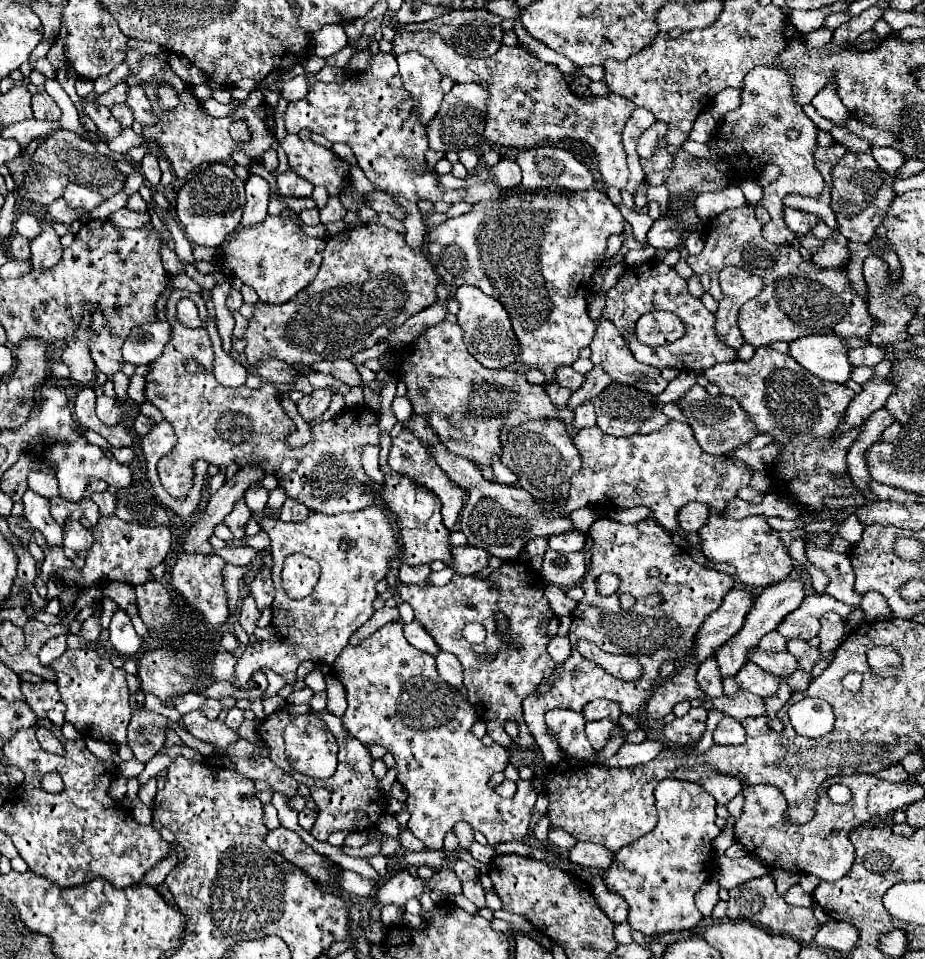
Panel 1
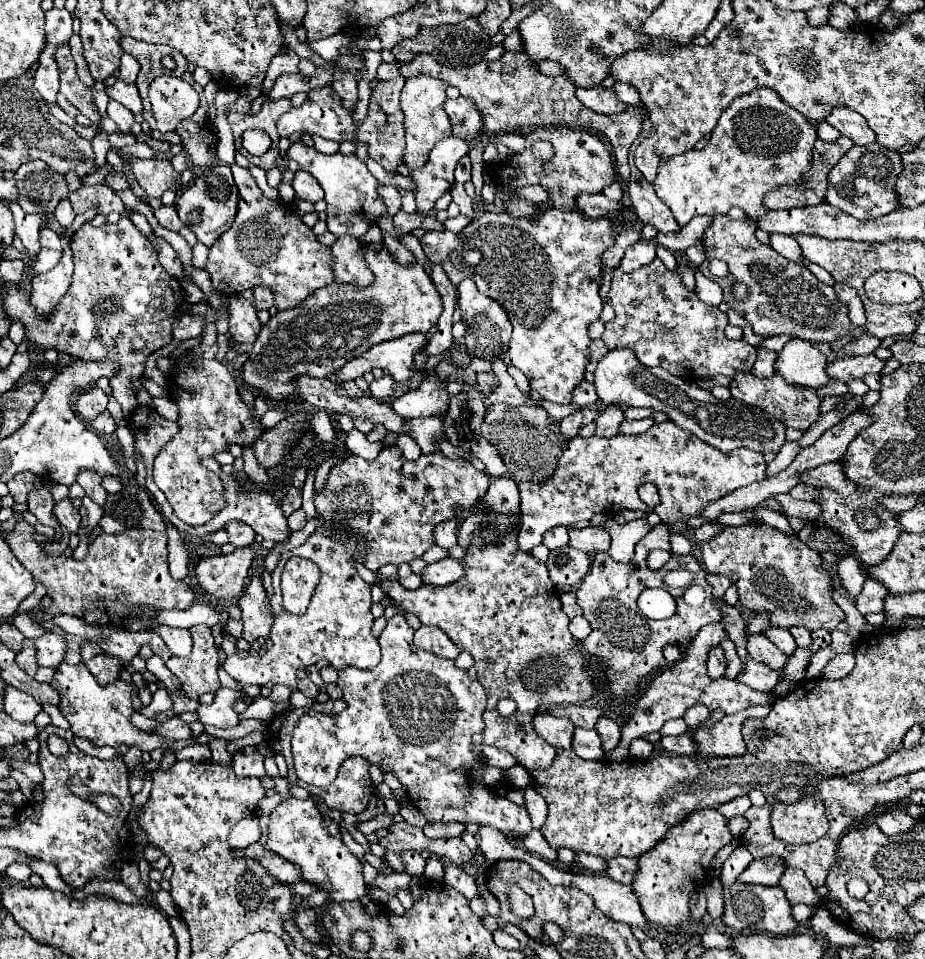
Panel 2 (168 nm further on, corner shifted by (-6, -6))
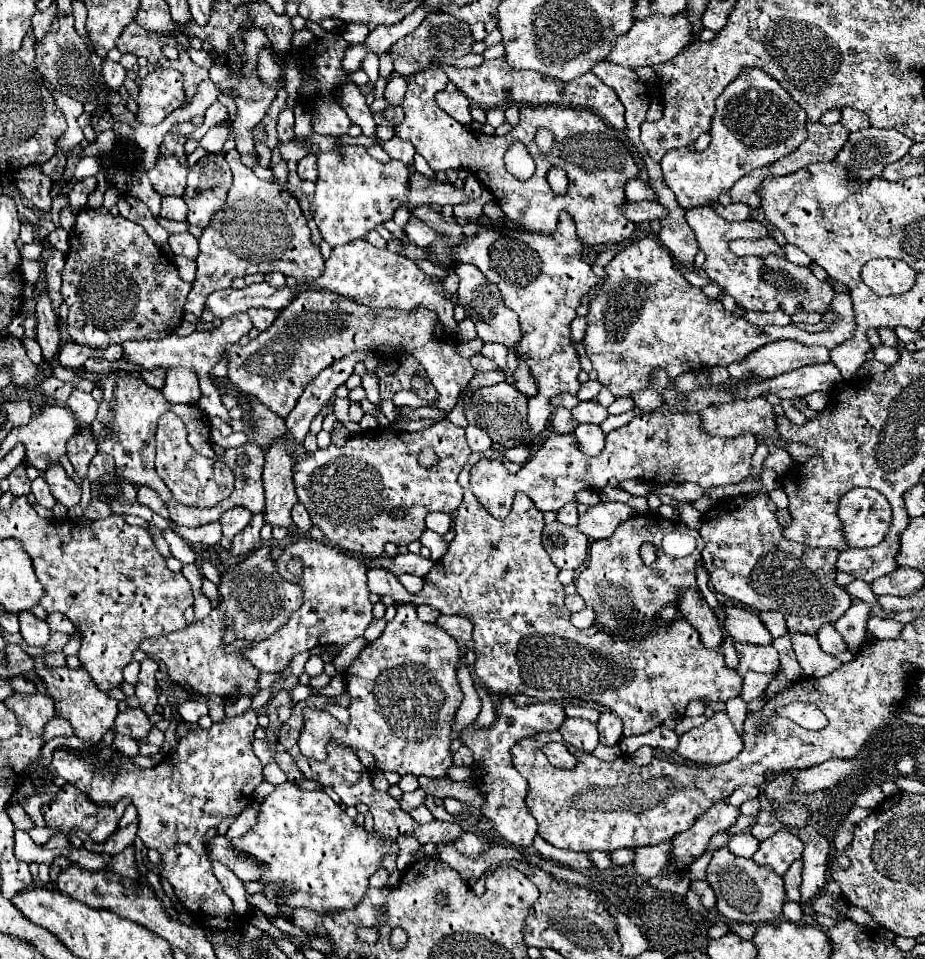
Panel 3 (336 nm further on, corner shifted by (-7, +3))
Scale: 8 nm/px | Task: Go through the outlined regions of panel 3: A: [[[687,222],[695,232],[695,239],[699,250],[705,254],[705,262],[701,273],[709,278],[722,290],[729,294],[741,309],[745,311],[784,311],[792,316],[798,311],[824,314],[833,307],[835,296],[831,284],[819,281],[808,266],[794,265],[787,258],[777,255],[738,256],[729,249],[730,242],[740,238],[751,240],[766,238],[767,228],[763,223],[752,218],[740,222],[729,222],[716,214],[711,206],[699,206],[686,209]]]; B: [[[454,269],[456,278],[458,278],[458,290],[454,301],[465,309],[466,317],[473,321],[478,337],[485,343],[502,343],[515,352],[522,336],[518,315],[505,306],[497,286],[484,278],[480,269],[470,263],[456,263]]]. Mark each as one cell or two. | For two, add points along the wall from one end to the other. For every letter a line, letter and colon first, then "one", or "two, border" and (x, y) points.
A: one
B: one

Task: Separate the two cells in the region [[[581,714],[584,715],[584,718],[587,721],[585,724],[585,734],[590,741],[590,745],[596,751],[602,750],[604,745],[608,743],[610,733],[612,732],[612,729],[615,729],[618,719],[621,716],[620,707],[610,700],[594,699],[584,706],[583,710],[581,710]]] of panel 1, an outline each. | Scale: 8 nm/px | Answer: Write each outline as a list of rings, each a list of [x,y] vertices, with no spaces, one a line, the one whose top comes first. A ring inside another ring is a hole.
[[[594,699],[584,706],[581,714],[584,715],[586,721],[609,719],[613,720],[614,723],[618,723],[621,711],[618,704],[610,700]]]
[[[603,719],[597,721],[587,721],[585,724],[585,734],[594,750],[602,750],[610,739],[612,729],[617,723],[613,720]]]

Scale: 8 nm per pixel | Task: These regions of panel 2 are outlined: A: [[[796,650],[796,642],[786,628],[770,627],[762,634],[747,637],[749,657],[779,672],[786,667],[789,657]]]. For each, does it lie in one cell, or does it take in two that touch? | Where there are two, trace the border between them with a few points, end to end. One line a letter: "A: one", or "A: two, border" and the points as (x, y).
A: two, border (763, 633), (776, 647), (788, 657)

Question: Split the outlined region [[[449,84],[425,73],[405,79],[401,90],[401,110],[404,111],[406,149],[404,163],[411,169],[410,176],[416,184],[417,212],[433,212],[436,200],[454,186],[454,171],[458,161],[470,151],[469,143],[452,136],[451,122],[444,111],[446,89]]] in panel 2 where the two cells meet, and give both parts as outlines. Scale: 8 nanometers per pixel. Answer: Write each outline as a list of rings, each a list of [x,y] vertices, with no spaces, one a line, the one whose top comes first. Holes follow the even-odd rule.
[[[418,73],[416,76],[405,79],[401,90],[401,110],[404,111],[406,137],[403,164],[411,170],[421,168],[426,164],[433,145],[452,136],[451,122],[444,111],[448,86],[448,83],[425,73]]]
[[[449,136],[433,145],[426,164],[411,170],[410,176],[416,184],[413,194],[417,212],[433,212],[436,200],[454,186],[456,165],[469,151],[469,143]]]

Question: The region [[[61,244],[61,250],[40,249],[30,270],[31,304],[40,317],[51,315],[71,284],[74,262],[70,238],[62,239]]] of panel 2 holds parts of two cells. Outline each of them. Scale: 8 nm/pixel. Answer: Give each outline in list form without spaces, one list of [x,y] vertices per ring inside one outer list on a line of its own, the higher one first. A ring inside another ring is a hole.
[[[70,238],[62,239],[63,247],[62,258],[58,261],[55,268],[45,274],[32,275],[31,304],[36,309],[40,317],[51,315],[55,304],[62,298],[62,295],[71,284],[72,271],[74,270],[73,252],[70,249]]]
[[[40,249],[37,252],[37,257],[34,259],[30,274],[40,275],[49,272],[49,270],[52,270],[52,268],[55,268],[56,264],[58,264],[58,261],[62,258],[62,253],[63,249]]]

